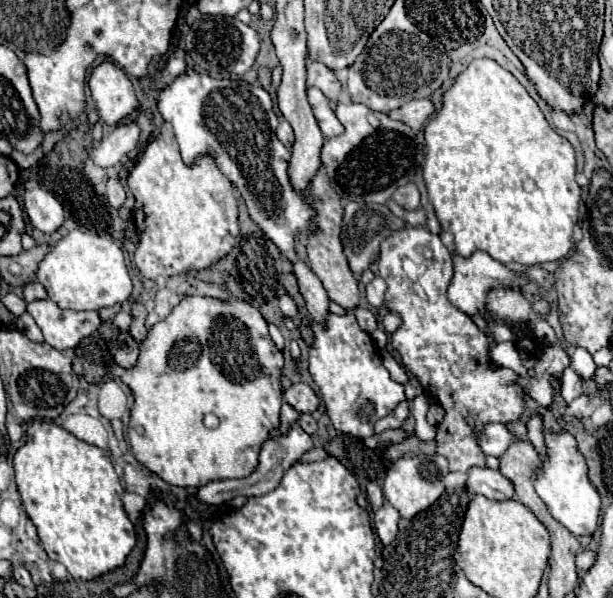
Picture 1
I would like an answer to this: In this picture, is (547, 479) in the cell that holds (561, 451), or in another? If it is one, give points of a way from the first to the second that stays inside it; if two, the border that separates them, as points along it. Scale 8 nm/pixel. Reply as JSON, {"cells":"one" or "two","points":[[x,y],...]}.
{"cells":"one","points":[[557,465]]}

